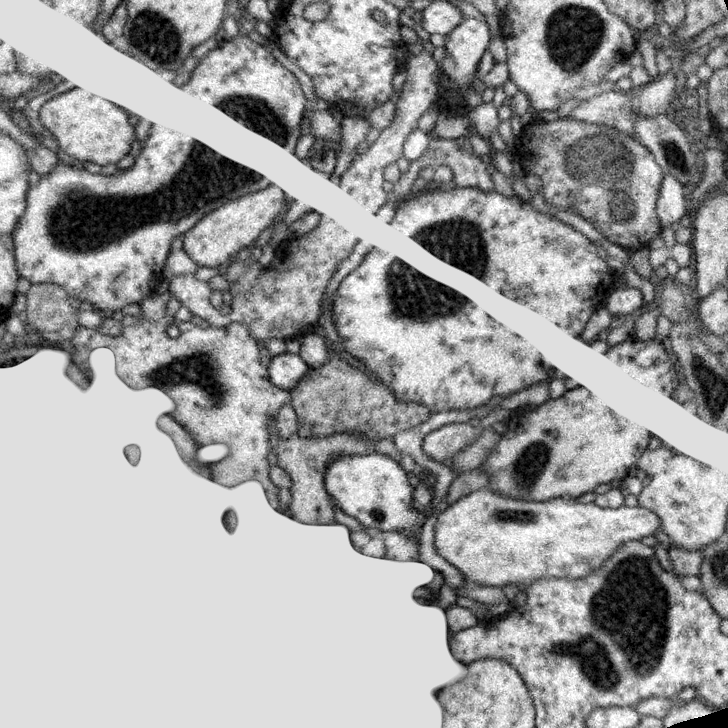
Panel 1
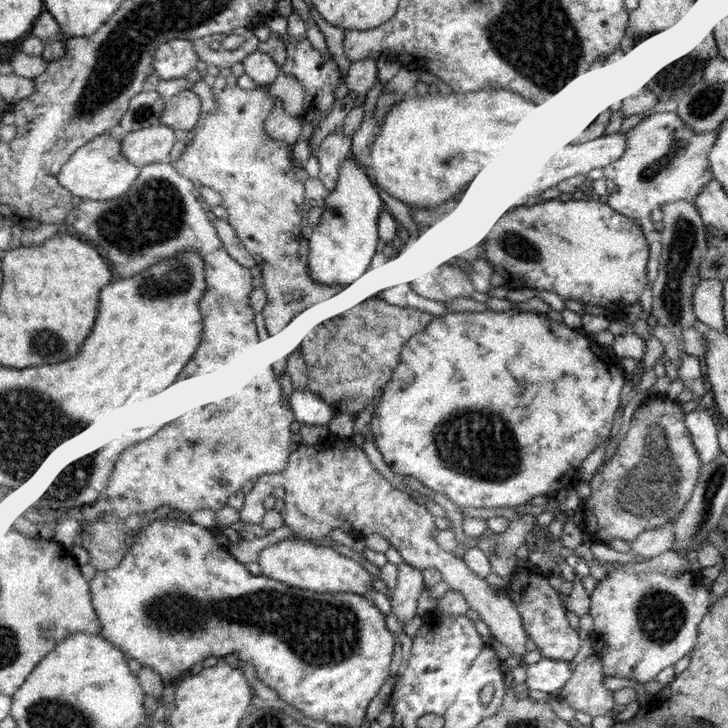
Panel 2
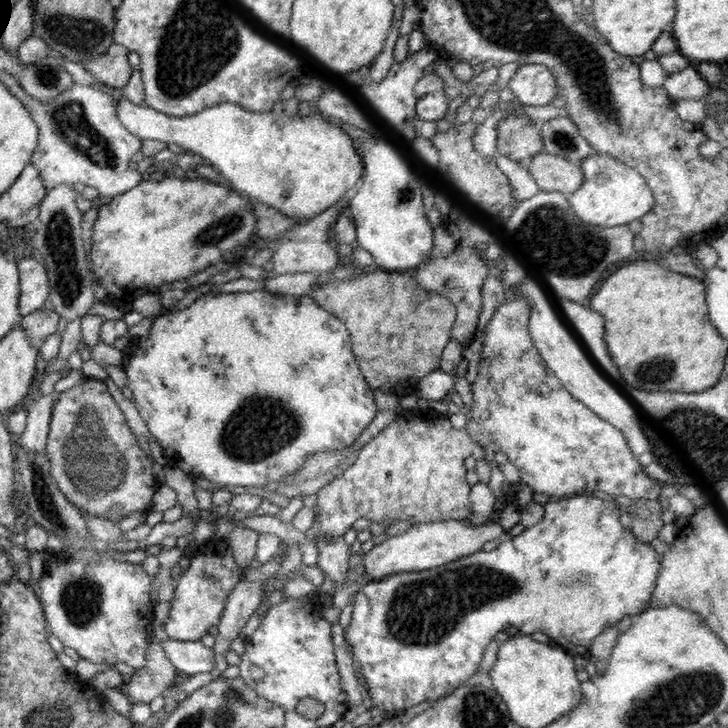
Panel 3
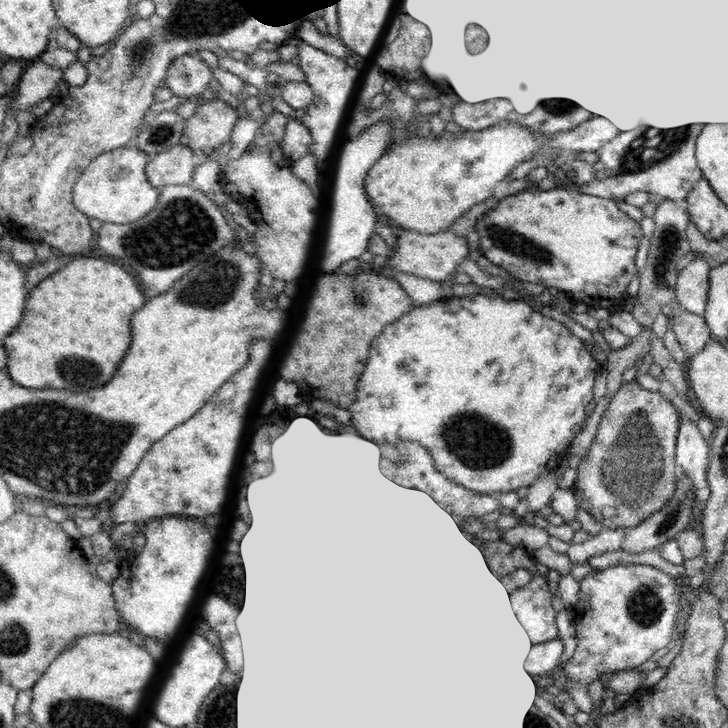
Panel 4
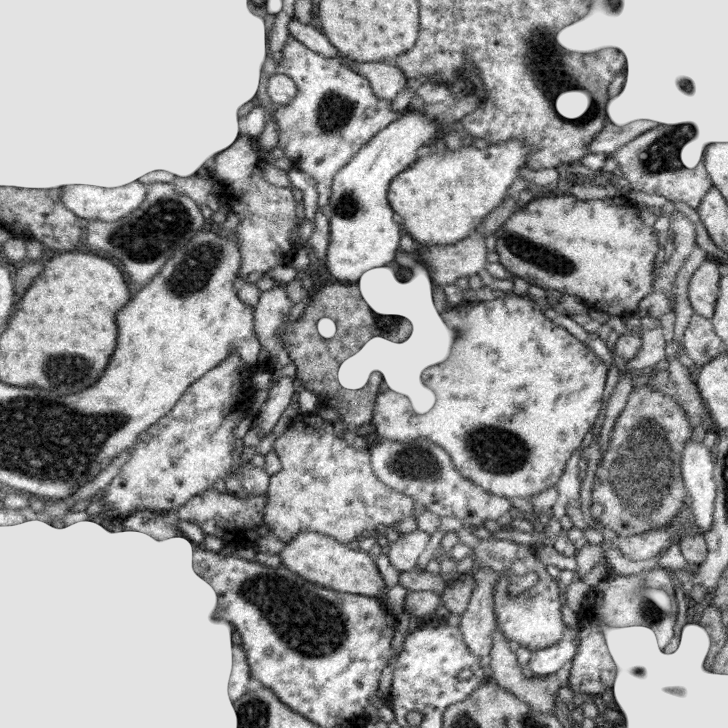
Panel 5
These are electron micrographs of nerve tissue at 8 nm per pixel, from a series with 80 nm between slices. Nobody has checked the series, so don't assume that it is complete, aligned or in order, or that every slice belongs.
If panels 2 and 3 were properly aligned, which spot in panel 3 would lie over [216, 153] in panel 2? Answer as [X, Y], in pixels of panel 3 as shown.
[482, 185]

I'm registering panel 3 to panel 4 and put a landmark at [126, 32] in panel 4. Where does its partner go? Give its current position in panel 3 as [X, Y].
[599, 38]

